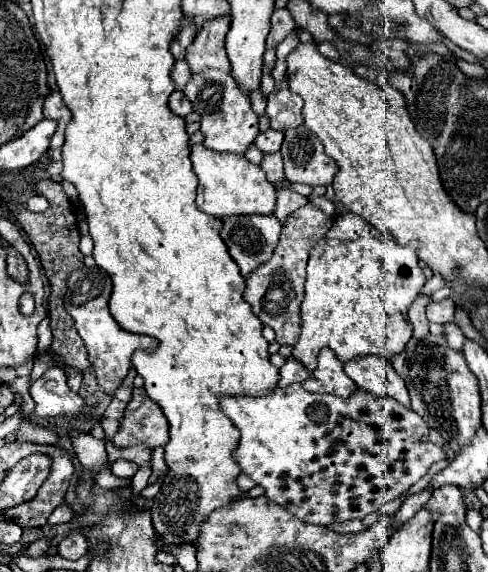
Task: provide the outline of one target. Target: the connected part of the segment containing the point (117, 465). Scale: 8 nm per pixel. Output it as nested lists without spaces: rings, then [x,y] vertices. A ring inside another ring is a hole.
[[[117,459],[115,463],[111,463],[111,473],[115,473],[117,477],[133,477],[137,473],[139,465],[133,461],[125,461],[125,459]]]

